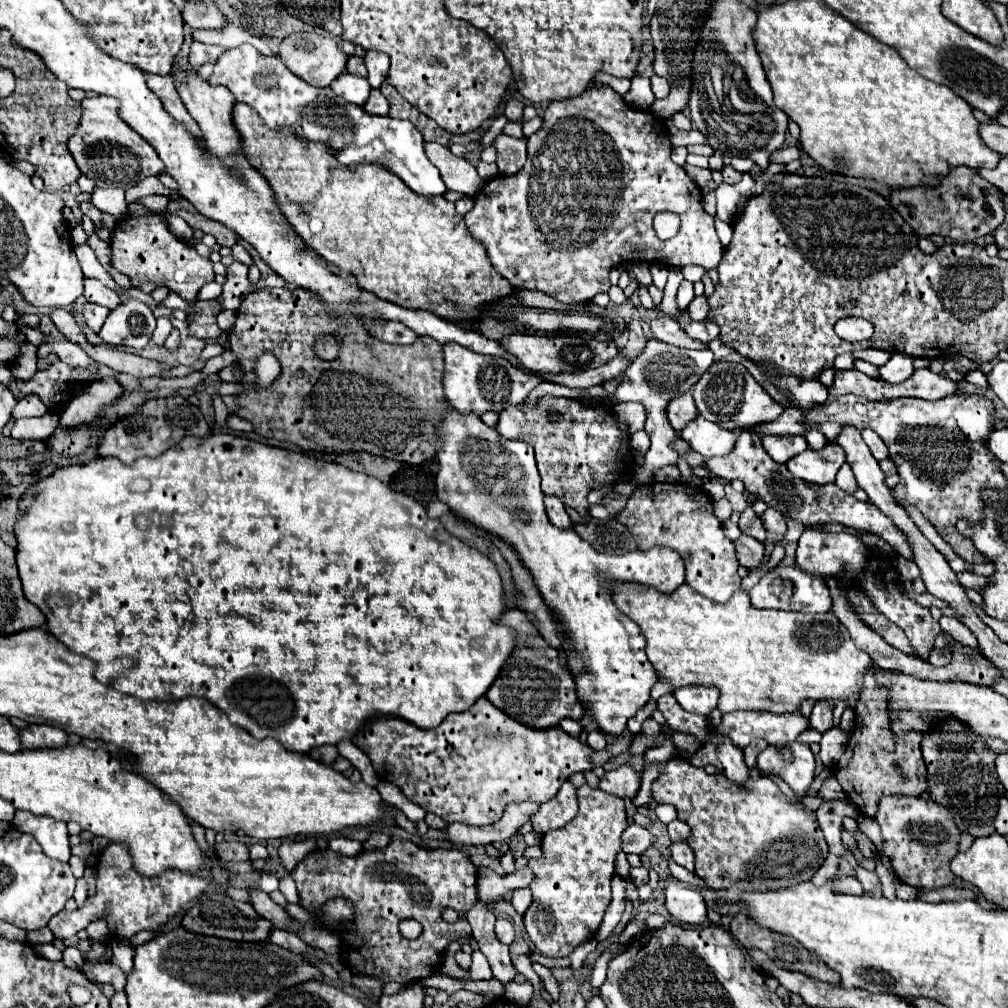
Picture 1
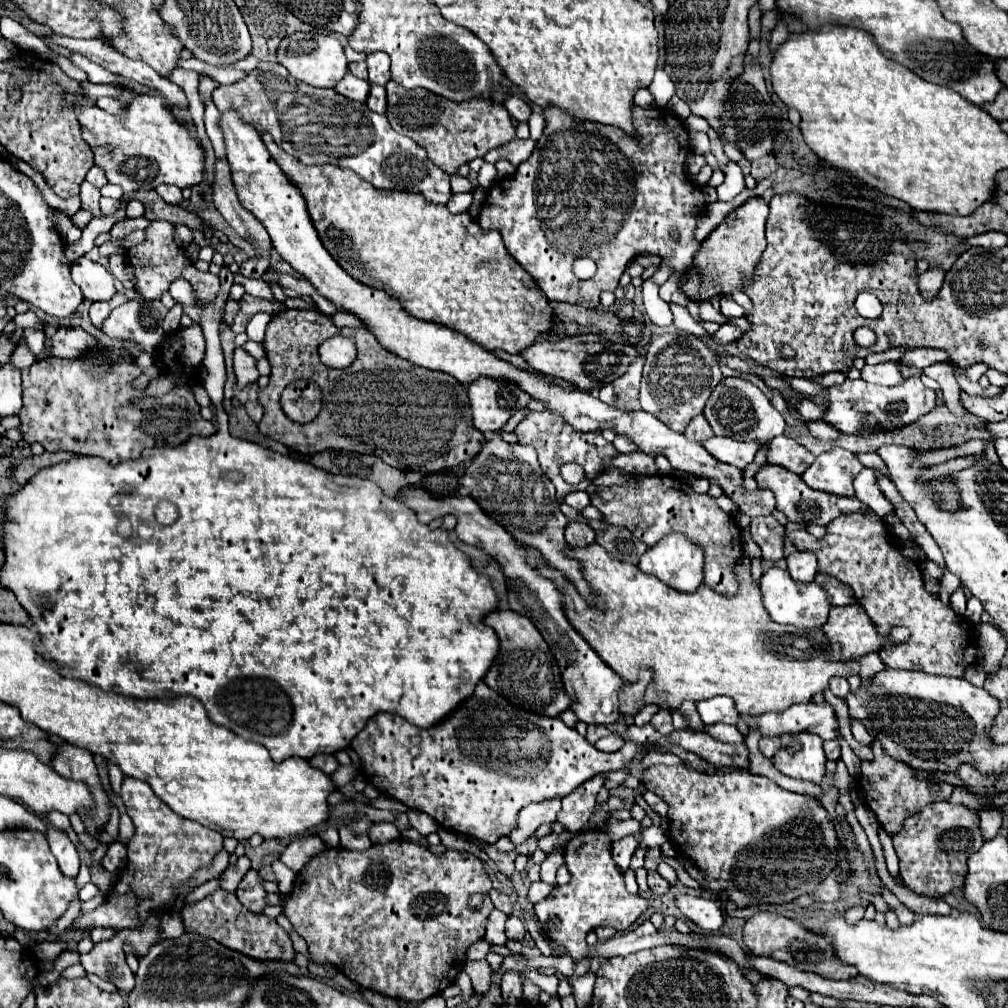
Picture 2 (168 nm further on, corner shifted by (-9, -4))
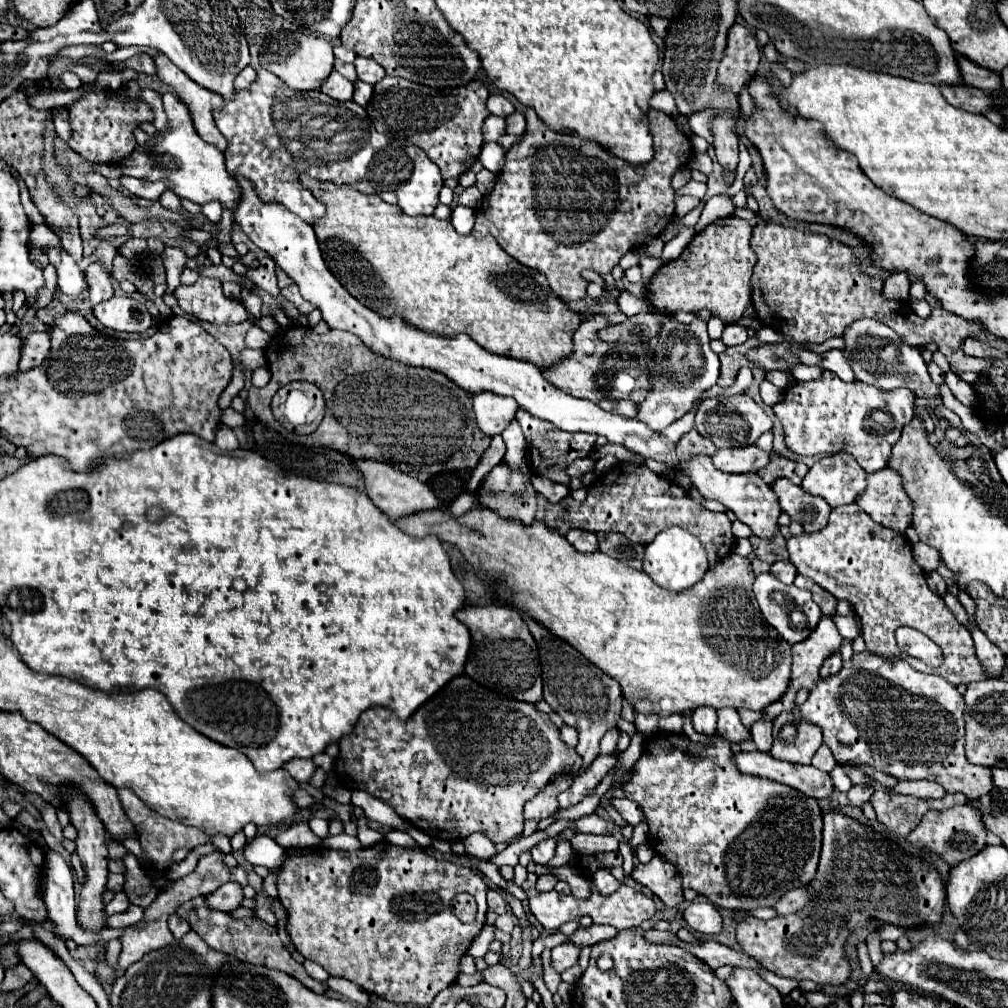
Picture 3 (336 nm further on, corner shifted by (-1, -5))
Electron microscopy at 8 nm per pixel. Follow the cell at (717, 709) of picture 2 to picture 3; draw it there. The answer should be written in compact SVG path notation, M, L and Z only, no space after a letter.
M723 707L723 709L717 709L717 735L721 735L723 739L727 741L743 741L743 739L751 739L751 733L749 729L743 727L739 715L735 709L729 709L729 707Z

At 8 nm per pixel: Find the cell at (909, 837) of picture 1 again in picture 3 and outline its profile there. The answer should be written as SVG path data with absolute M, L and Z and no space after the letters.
M955 805L945 811L927 811L921 823L907 835L907 843L913 847L929 849L939 859L949 863L949 867L955 867L957 863L973 857L985 847L985 825L981 815L969 805Z

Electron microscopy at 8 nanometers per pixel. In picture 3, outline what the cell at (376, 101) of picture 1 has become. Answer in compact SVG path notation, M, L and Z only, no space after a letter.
M355 81L355 95L353 95L355 103L359 103L361 107L365 107L369 103L371 95L373 95L373 87L371 85L367 85L363 81Z

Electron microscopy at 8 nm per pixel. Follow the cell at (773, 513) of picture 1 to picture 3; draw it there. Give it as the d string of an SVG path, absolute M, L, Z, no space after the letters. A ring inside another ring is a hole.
M857 503L835 507L827 527L821 531L791 537L791 541L787 541L787 551L803 577L809 577L833 597L853 605L861 619L861 635L871 653L891 661L907 661L913 669L941 675L953 685L985 679L969 629L955 619L941 595L927 587L923 569L913 561L911 543L901 533L875 523ZM903 625L913 627L935 641L943 651L943 665L931 667L901 653L895 643L895 631Z

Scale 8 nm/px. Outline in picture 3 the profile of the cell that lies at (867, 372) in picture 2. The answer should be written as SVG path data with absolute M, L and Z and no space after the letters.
M831 349L831 351L825 355L825 359L821 361L821 367L837 373L845 383L857 381L855 375L853 375L853 369L849 367L849 363L845 363L845 355L841 355L841 349Z

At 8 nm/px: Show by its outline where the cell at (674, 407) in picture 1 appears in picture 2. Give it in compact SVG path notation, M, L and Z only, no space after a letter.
M699 414L699 418L693 418L693 422L687 426L685 436L687 436L689 440L705 442L705 440L709 440L709 438L713 436L713 430L711 430L709 422L705 420L705 416L703 416L703 414Z

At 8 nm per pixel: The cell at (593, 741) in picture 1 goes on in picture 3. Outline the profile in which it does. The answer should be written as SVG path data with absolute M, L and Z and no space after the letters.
M611 729L603 735L601 739L601 755L611 755L615 753L617 749L617 739L619 739L619 731L617 729Z

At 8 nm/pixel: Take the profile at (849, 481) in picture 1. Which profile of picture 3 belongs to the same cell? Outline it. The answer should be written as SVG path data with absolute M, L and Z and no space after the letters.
M889 467L867 475L867 487L857 495L855 503L877 523L893 531L905 533L911 523L911 501L901 487L901 477Z

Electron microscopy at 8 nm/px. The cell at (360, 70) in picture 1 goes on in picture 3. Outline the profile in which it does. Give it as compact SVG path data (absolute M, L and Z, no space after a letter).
M335 61L335 69L343 75L343 77L347 77L349 81L357 81L357 73L355 73L355 65L353 63L343 63L343 61Z

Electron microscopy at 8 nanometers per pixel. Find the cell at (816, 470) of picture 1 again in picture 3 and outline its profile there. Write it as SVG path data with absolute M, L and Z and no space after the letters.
M833 453L809 469L801 487L823 497L831 507L839 507L853 503L865 489L865 475L865 469L849 453Z

